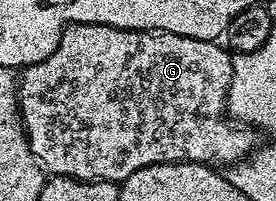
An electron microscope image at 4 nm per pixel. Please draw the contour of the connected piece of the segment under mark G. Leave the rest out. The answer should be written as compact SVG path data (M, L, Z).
M69 24L66 30L62 33L60 43L56 47L52 55L48 55L48 59L44 59L40 63L35 65L28 65L25 69L21 70L20 80L18 82L18 112L22 115L22 126L26 129L26 138L30 144L30 150L35 159L37 159L39 165L47 174L55 177L75 177L81 181L113 181L115 183L121 183L128 179L128 175L132 175L132 171L140 171L140 167L152 167L153 165L159 165L160 163L180 163L181 161L191 161L192 163L200 163L201 165L209 165L211 167L233 167L238 164L239 161L249 158L251 154L259 148L260 138L259 130L241 123L235 123L233 120L228 119L228 110L226 107L226 96L230 90L230 84L234 78L234 72L232 71L232 63L234 62L231 50L223 47L217 40L205 41L204 39L188 39L187 37L181 37L180 35L172 35L171 33L160 33L157 31L151 31L149 29L117 29L116 27L108 27L107 25L72 25Z

